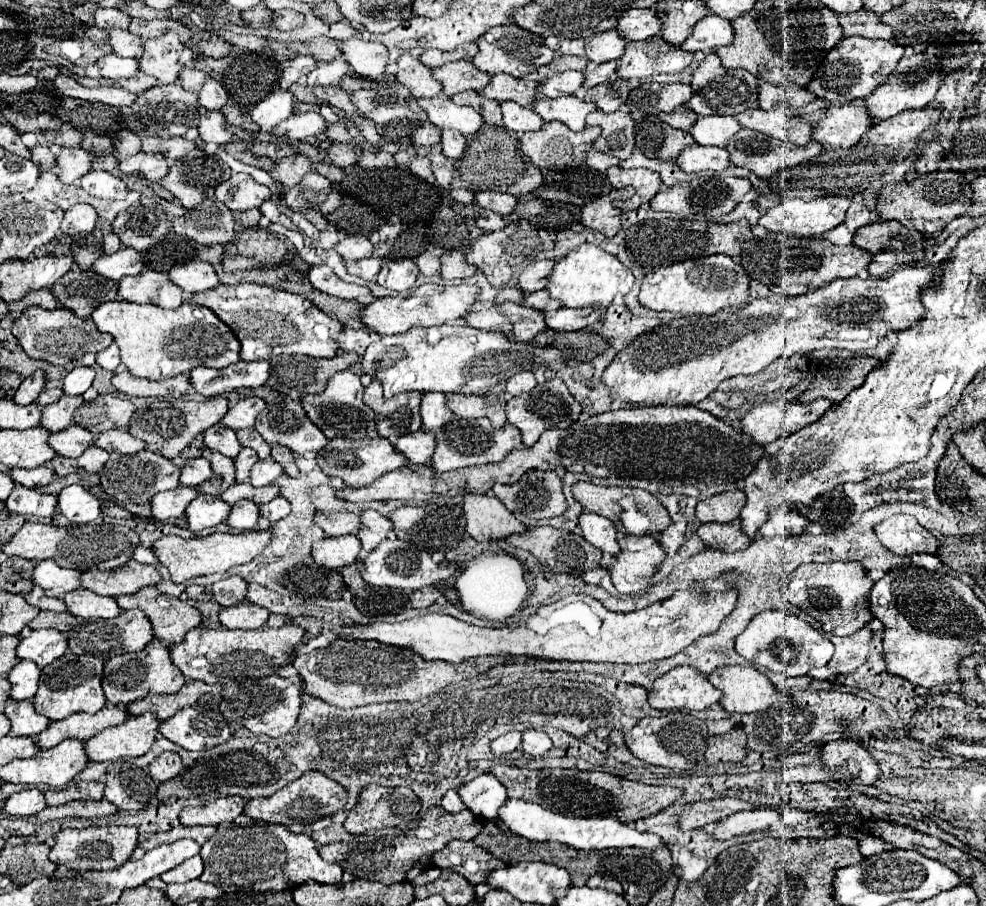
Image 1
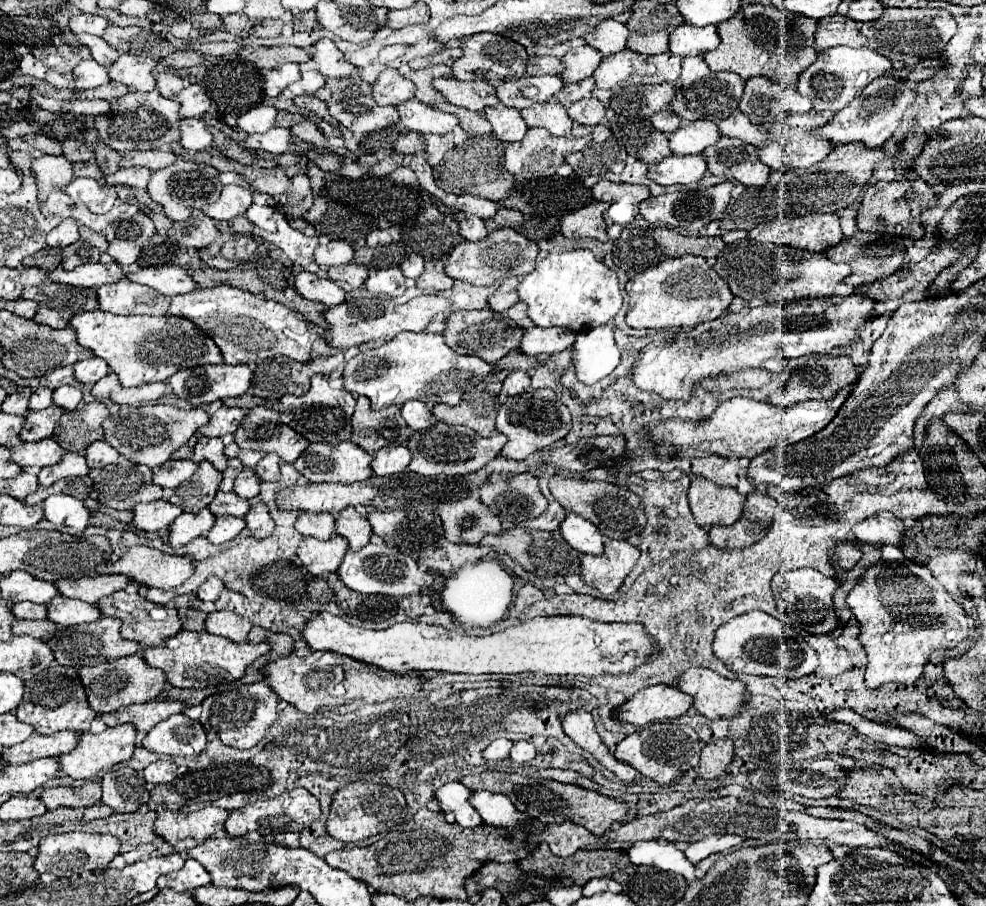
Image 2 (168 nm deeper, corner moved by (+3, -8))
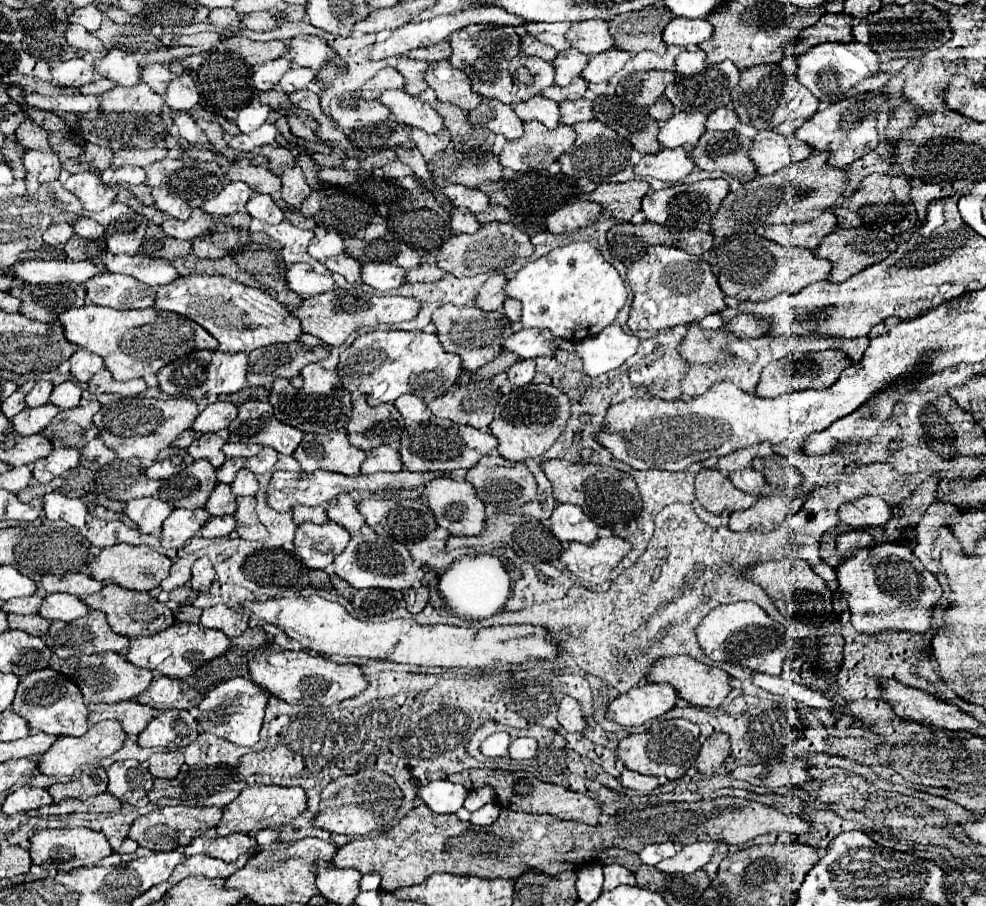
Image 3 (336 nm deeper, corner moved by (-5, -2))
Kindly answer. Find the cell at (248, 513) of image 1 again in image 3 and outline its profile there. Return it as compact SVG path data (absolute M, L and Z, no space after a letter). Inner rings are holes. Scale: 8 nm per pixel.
M220 516L220 518L208 520L200 530L200 536L220 538L220 536L230 536L232 532L234 532L234 516Z

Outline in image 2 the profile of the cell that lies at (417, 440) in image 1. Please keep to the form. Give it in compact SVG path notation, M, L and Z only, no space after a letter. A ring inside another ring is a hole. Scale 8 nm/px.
M386 446L378 450L370 462L374 476L392 476L410 464L410 452L404 446Z

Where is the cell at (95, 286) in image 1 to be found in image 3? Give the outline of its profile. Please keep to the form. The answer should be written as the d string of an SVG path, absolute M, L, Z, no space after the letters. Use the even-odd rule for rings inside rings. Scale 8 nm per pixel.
M18 280L10 294L22 300L20 312L24 316L50 324L68 308L86 304L86 290L78 284L26 284Z

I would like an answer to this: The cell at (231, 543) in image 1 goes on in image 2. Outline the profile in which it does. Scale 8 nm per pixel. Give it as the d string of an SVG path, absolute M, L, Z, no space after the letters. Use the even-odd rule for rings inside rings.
M146 546L130 548L110 566L110 574L124 574L130 582L160 590L180 586L192 572L194 562L188 556L168 556Z

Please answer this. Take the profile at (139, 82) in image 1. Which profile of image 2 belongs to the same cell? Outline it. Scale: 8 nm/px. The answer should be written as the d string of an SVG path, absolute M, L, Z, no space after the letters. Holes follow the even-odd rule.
M110 82L110 84L100 86L100 88L96 88L92 92L94 98L102 98L102 100L108 100L108 102L112 102L112 100L124 96L124 94L128 94L128 90L122 84L118 84L118 82Z

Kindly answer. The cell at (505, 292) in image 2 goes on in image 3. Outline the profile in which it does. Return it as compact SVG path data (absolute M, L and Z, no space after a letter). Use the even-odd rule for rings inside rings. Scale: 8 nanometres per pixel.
M492 274L484 282L484 286L482 286L482 290L476 298L478 308L482 308L482 310L500 310L504 300L506 300L506 294L502 292L502 288L506 286L506 280L508 280L506 274Z

